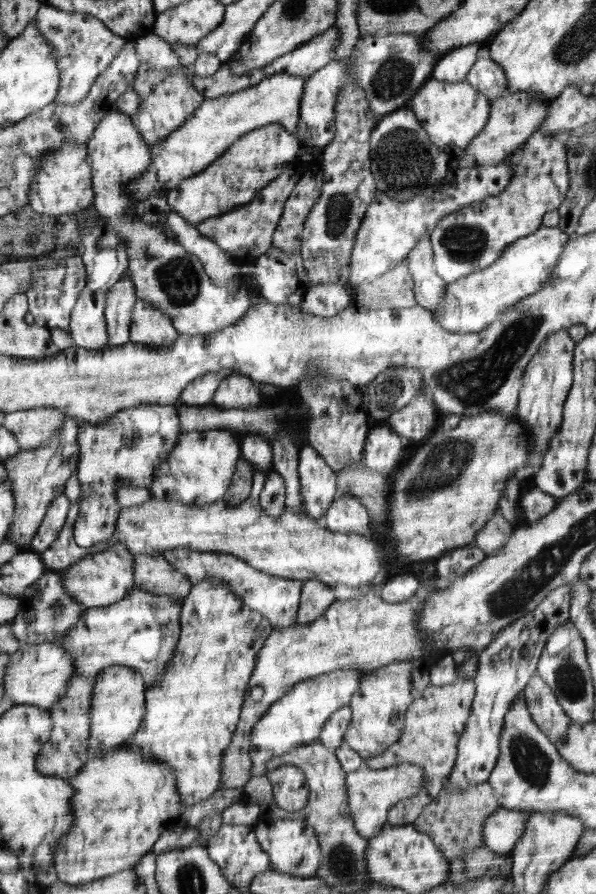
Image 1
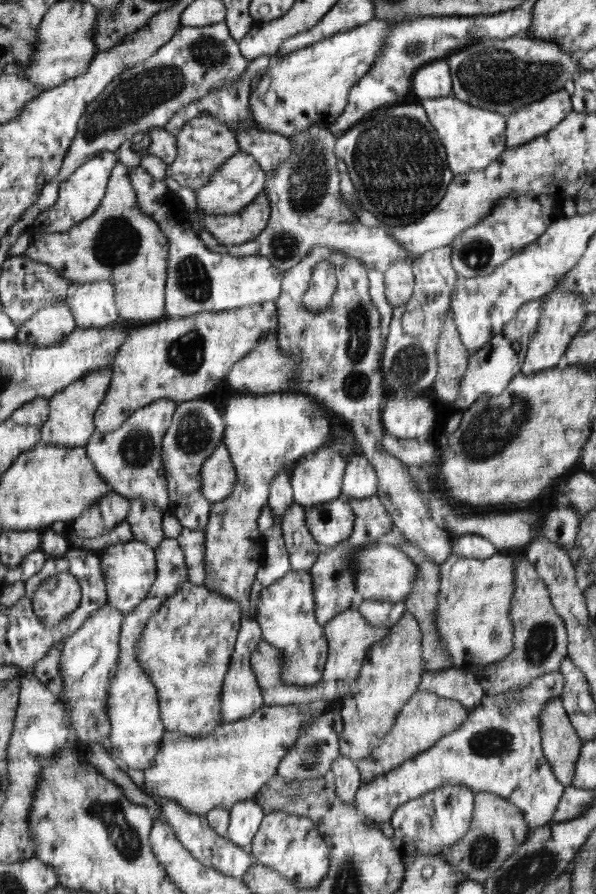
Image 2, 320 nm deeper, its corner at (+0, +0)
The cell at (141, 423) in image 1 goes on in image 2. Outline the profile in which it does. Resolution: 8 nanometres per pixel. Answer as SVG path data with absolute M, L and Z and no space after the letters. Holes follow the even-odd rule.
M207 397L193 399L178 403L176 410L171 415L172 422L168 426L167 433L161 441L161 460L164 464L164 474L167 476L168 504L175 510L183 528L191 530L204 530L208 524L208 516L211 512L211 503L201 492L199 471L204 462L212 455L215 446L223 441L224 421L217 407Z

